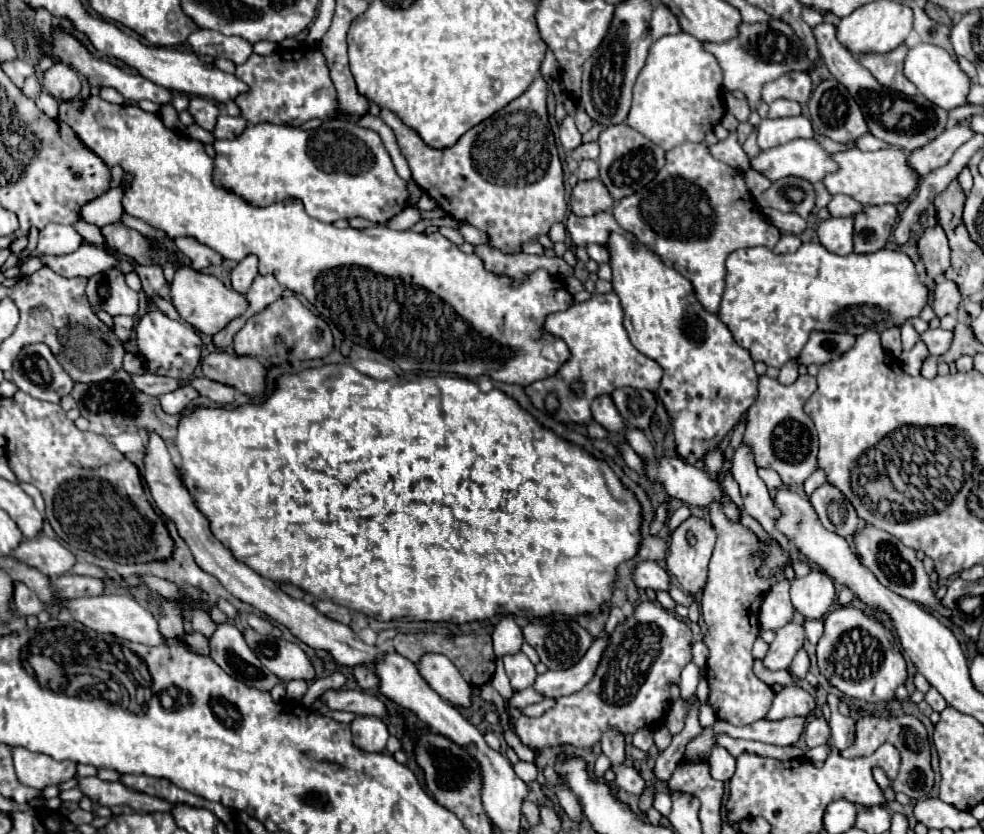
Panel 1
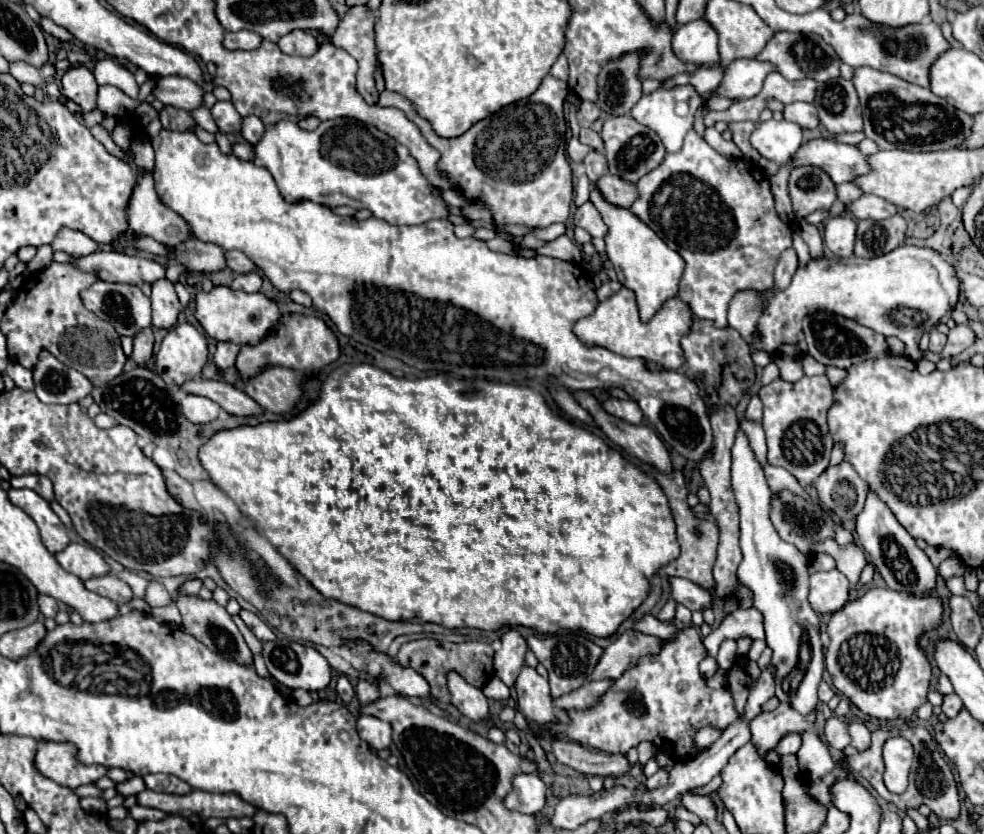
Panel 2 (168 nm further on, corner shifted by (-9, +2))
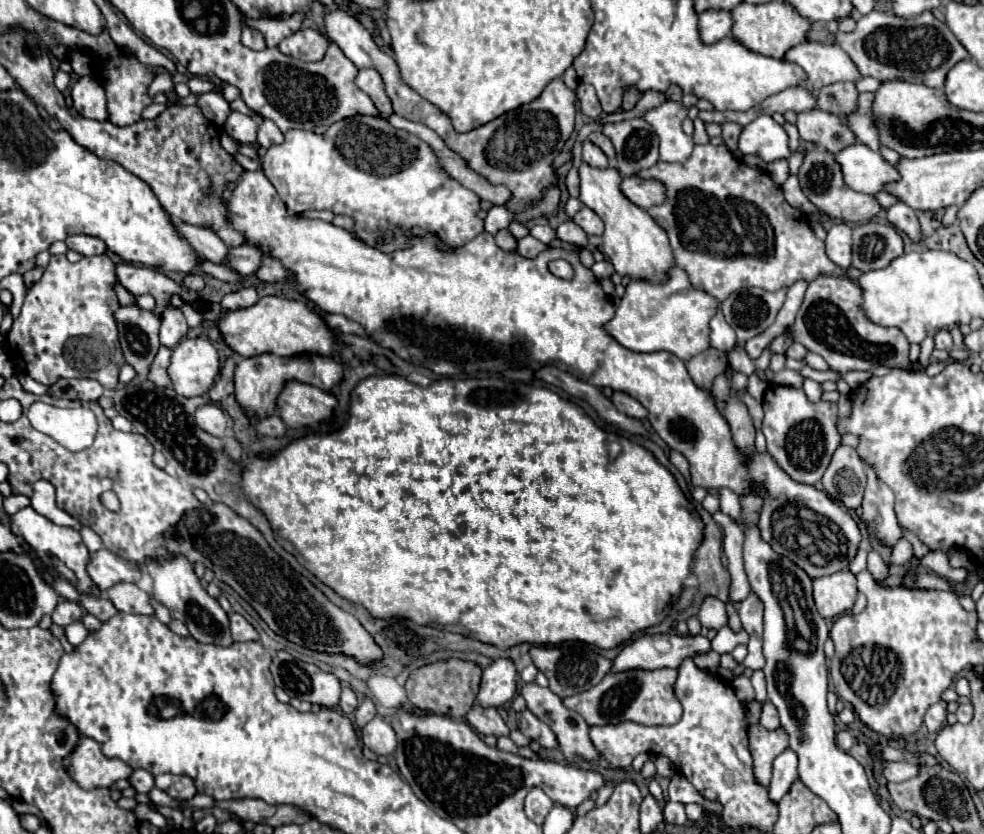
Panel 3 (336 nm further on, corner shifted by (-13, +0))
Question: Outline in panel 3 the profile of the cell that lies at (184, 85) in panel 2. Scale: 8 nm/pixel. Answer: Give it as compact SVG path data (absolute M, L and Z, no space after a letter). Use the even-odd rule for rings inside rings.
M208 92L208 94L200 94L198 96L198 108L204 112L204 116L214 122L216 126L224 126L230 110L230 102L224 100L222 94L218 92Z

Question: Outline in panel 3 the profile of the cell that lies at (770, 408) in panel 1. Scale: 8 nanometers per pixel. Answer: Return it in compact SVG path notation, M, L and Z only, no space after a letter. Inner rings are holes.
M768 386L764 394L764 422L762 432L768 442L768 452L778 460L780 468L796 482L818 484L828 468L834 450L840 446L842 436L836 430L838 408L834 402L810 402L802 388Z

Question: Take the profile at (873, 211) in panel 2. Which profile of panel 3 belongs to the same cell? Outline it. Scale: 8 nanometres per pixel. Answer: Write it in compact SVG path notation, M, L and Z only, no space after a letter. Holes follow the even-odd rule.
M898 202L892 208L888 208L888 222L892 226L896 226L900 232L904 232L908 238L918 240L918 242L924 240L922 230L920 230L920 222L916 218L916 212L908 204Z

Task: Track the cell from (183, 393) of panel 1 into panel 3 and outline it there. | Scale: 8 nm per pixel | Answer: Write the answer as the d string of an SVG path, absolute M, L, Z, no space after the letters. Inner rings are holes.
M204 404L196 410L196 424L216 438L222 438L226 434L226 422L226 414L214 404Z

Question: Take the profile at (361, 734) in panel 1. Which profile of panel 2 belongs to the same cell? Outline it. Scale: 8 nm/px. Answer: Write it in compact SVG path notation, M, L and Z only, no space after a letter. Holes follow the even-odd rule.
M374 716L358 718L358 734L372 750L384 750L392 744L392 728L388 722Z

